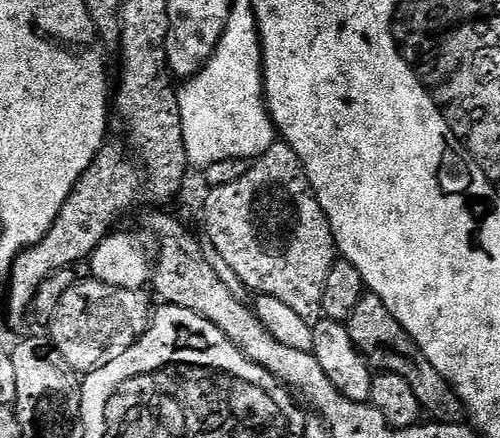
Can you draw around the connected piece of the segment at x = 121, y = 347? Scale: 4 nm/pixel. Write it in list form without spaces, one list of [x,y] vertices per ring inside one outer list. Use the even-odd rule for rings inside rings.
[[[95,279],[80,280],[59,301],[53,319],[47,324],[47,335],[53,344],[67,358],[67,362],[78,374],[88,374],[107,366],[107,362],[115,362],[119,354],[131,350],[135,342],[148,330],[151,323],[150,293],[145,288],[120,288],[107,286]]]

